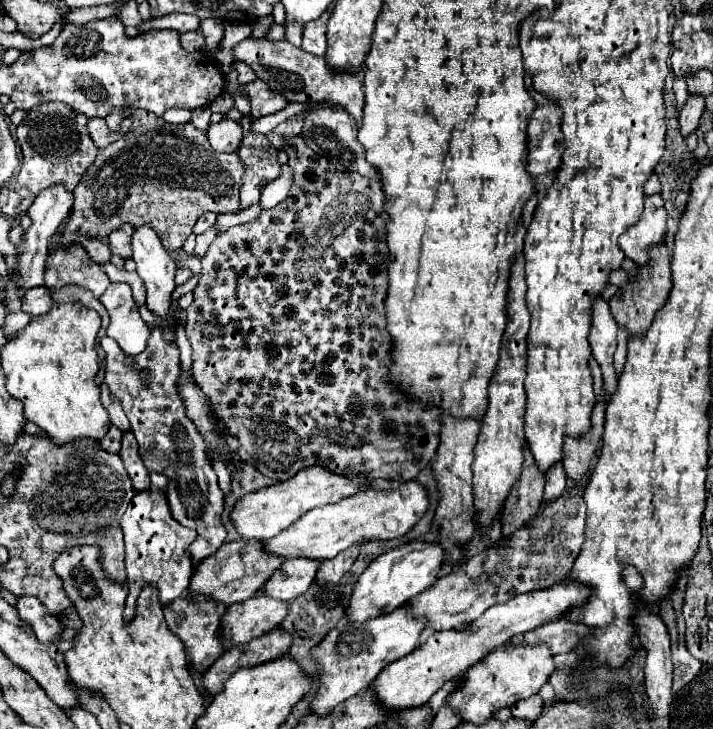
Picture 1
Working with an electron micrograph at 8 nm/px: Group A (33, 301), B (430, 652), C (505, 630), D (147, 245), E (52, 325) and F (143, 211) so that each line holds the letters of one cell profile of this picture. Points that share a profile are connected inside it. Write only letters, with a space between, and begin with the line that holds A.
A
B C
D
E
F

